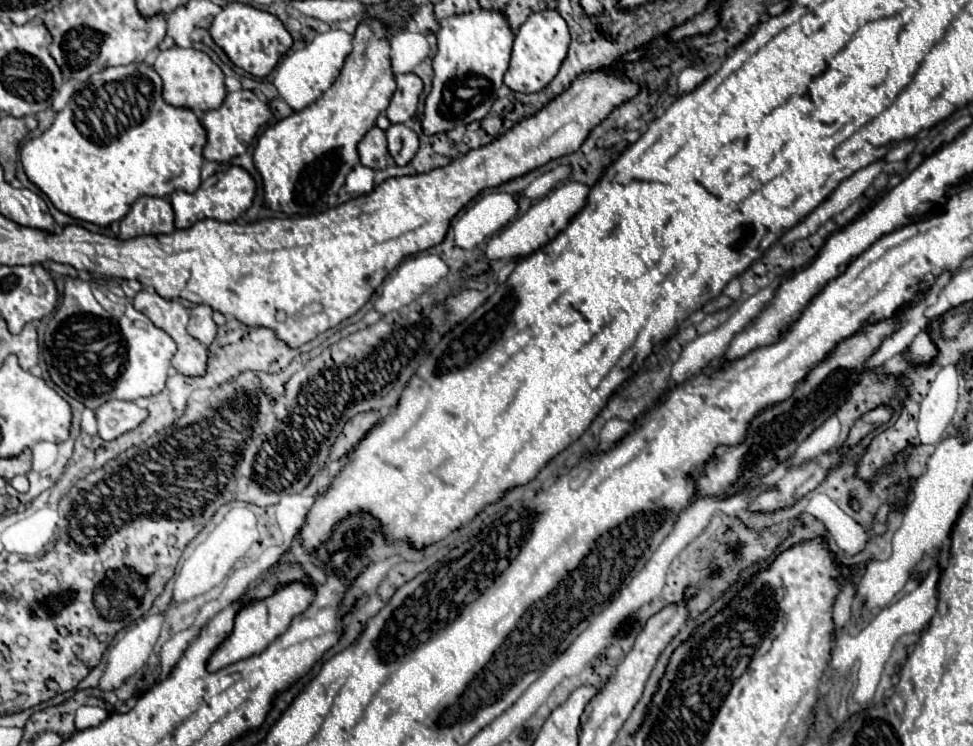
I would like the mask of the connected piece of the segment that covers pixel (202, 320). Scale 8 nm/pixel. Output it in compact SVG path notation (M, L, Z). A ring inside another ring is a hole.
M205 304L191 308L191 320L189 320L187 332L195 340L199 340L203 346L209 346L215 340L215 334L217 334L217 326L215 326L211 316L213 316L213 310Z

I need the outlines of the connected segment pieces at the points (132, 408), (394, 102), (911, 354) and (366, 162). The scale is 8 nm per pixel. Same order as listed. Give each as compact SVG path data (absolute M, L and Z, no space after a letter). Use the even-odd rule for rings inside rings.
M109 400L95 410L95 416L99 424L99 436L103 440L115 440L125 432L135 430L149 416L149 412L139 408L135 402Z
M399 74L395 76L395 82L397 82L397 90L391 98L391 104L385 116L389 118L391 124L407 124L417 110L419 92L423 88L423 82L419 82L415 74Z
M921 330L913 342L907 346L905 350L905 360L909 366L931 366L935 360L937 360L937 354L939 354L939 348L935 346L935 342L931 340L931 334L927 330Z
M373 126L365 134L365 138L359 142L357 150L359 150L363 166L367 166L371 170L383 170L385 166L389 166L387 140L385 140L385 132L381 128Z

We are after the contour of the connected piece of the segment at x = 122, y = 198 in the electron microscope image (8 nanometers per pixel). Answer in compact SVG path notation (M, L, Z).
M131 64L131 66L113 66L107 68L95 76L89 78L89 82L81 84L81 88L77 88L77 92L73 94L71 102L67 104L65 110L61 110L55 118L55 122L51 124L49 130L45 130L41 136L31 138L29 142L23 144L21 148L21 162L23 162L23 170L27 174L27 178L41 190L45 192L45 196L53 202L53 206L57 210L61 210L63 214L83 220L83 222L91 222L97 226L109 226L111 222L119 222L129 208L133 206L135 200L139 200L141 196L157 196L157 198L167 198L171 196L175 190L183 190L183 192L195 192L201 184L201 164L203 164L203 156L201 156L201 148L205 146L205 130L201 126L201 122L197 120L197 116L191 110L179 110L175 106L167 106L161 98L161 78L155 74L155 70L151 70L151 66L145 64Z

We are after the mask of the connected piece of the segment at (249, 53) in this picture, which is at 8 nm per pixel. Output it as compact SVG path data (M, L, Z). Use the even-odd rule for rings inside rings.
M243 2L227 4L213 18L209 32L211 32L213 42L229 56L229 60L235 66L239 66L241 70L245 70L247 74L257 76L257 78L269 76L273 72L273 68L277 66L277 62L281 60L281 56L285 56L293 46L291 34L285 30L283 22L275 14L259 10L259 8L243 4Z

